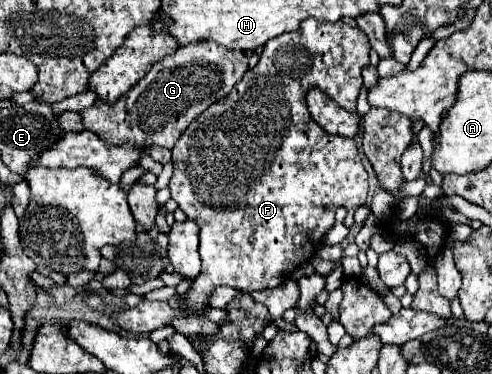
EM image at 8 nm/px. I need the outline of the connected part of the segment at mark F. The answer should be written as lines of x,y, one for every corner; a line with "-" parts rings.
309,18
307,22
303,22
303,26
297,30
297,32
287,32
287,34
281,34
279,38
273,38
271,42
265,44
263,48
263,54
261,54
261,60
255,68
251,68
243,80
235,86
235,90
231,90
231,94
227,98
223,98
223,102
215,102
215,106
209,106
195,122
191,122
191,126
187,126
187,130
181,134
181,138
177,140
175,148
173,148
173,162
175,162
175,168
173,168
173,176
171,176
171,182
169,182
169,190
171,190
171,198
179,204
179,208
187,214
187,218
191,218
201,234
199,234
199,254
201,254
201,262
203,262
203,268
201,268
201,274
195,278
193,286
189,288
189,292
183,296
183,310
187,314
201,314
203,310
209,308
209,298
211,294
215,292
217,286
231,286
231,288
237,288
237,290
243,290
243,292
253,292
253,290
269,290
269,288
277,288
281,286
295,268
301,268
303,264
311,262
317,252
321,250
323,246
323,236
335,226
335,210
339,206
343,206
347,210
347,216
343,220
343,224
347,228
353,226
353,212
357,206
365,204
369,185
367,182
368,174
361,164
361,156
359,156
359,150
357,150
357,144
355,140
351,138
343,138
343,136
331,136
327,132
323,132
319,128
319,124
311,118
309,114
309,108
307,108
307,92
311,88
319,88
321,92
325,92
331,100
335,100
339,106
343,106
349,112
356,112
357,96
359,96
359,90
363,86
363,78
361,78
361,70
365,66
369,66
369,52
371,52
371,46
369,46
369,40
365,36
363,30
355,28
355,26
349,26
345,22
335,22
335,24
327,24
327,22
319,22
315,18

